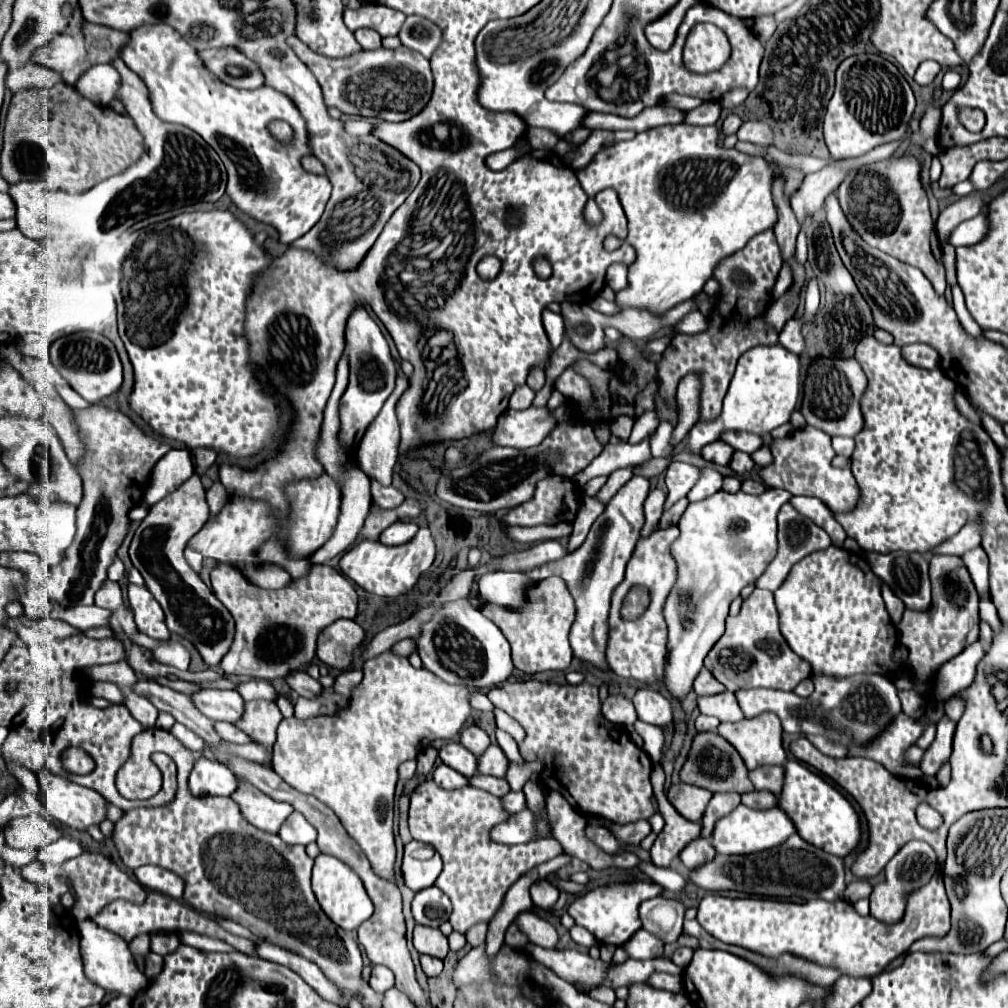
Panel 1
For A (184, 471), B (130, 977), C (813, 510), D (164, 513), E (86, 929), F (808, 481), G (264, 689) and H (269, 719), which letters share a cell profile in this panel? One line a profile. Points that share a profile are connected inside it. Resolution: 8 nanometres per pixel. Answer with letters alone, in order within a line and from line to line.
A
B E
C
D
F
G
H

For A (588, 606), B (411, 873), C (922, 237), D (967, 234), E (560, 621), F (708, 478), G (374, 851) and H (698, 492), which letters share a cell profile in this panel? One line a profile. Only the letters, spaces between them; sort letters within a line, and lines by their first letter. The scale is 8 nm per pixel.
A
B
C
D
E
F H
G

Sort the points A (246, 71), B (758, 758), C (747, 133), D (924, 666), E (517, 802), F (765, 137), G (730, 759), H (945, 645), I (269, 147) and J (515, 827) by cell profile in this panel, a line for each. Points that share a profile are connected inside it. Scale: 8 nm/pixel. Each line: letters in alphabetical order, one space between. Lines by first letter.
A
B
C F
D H
E
G
I
J

